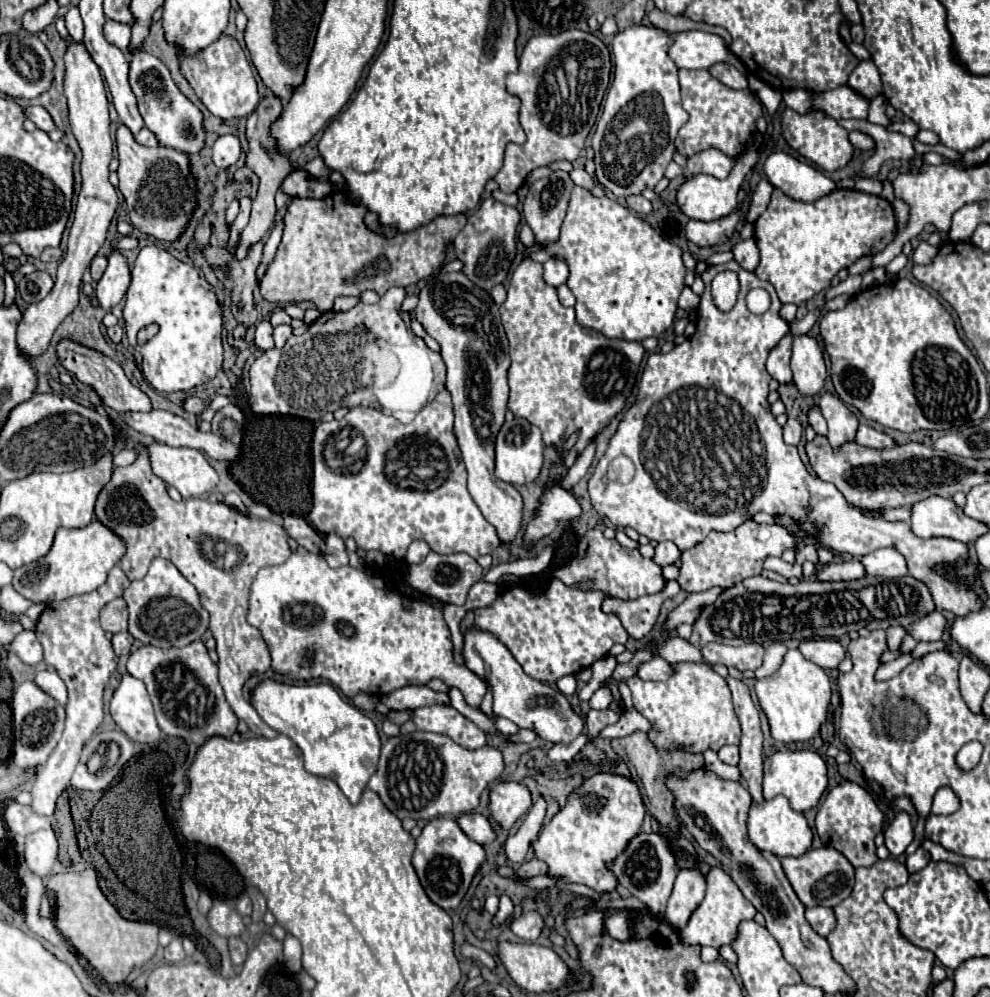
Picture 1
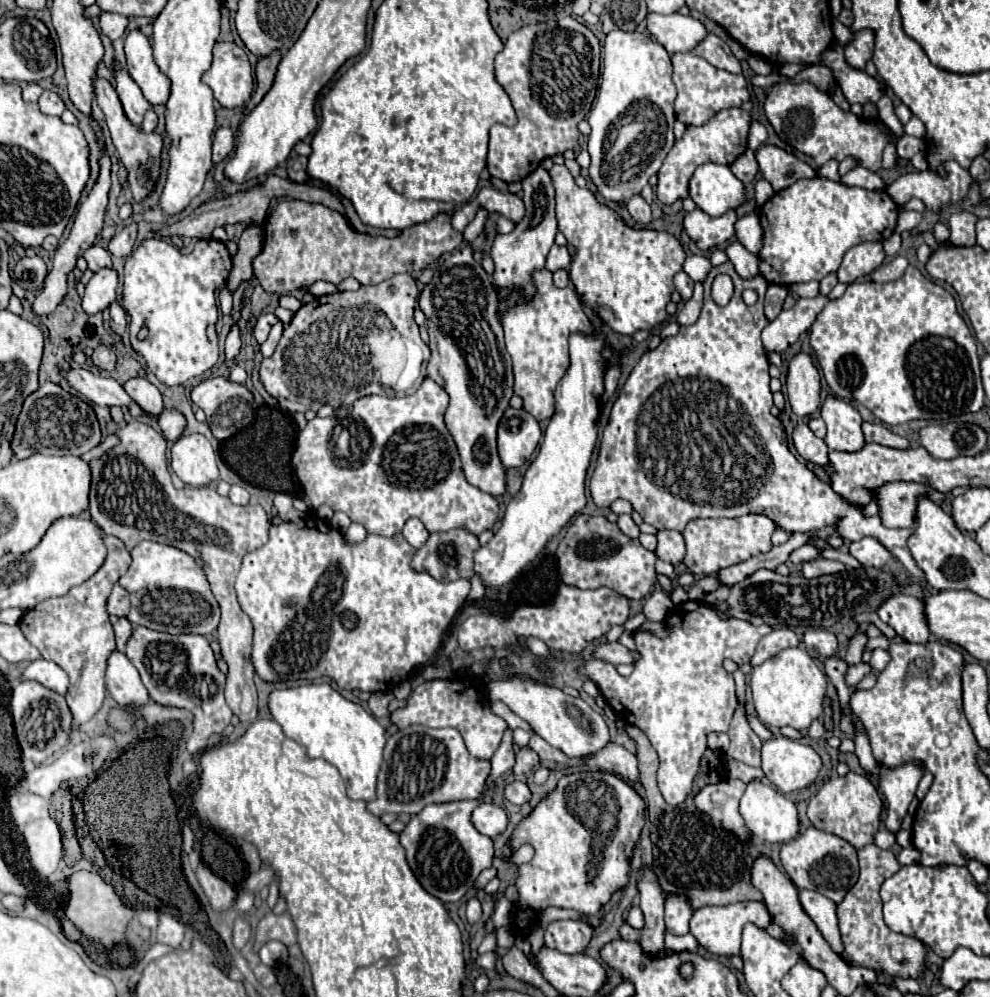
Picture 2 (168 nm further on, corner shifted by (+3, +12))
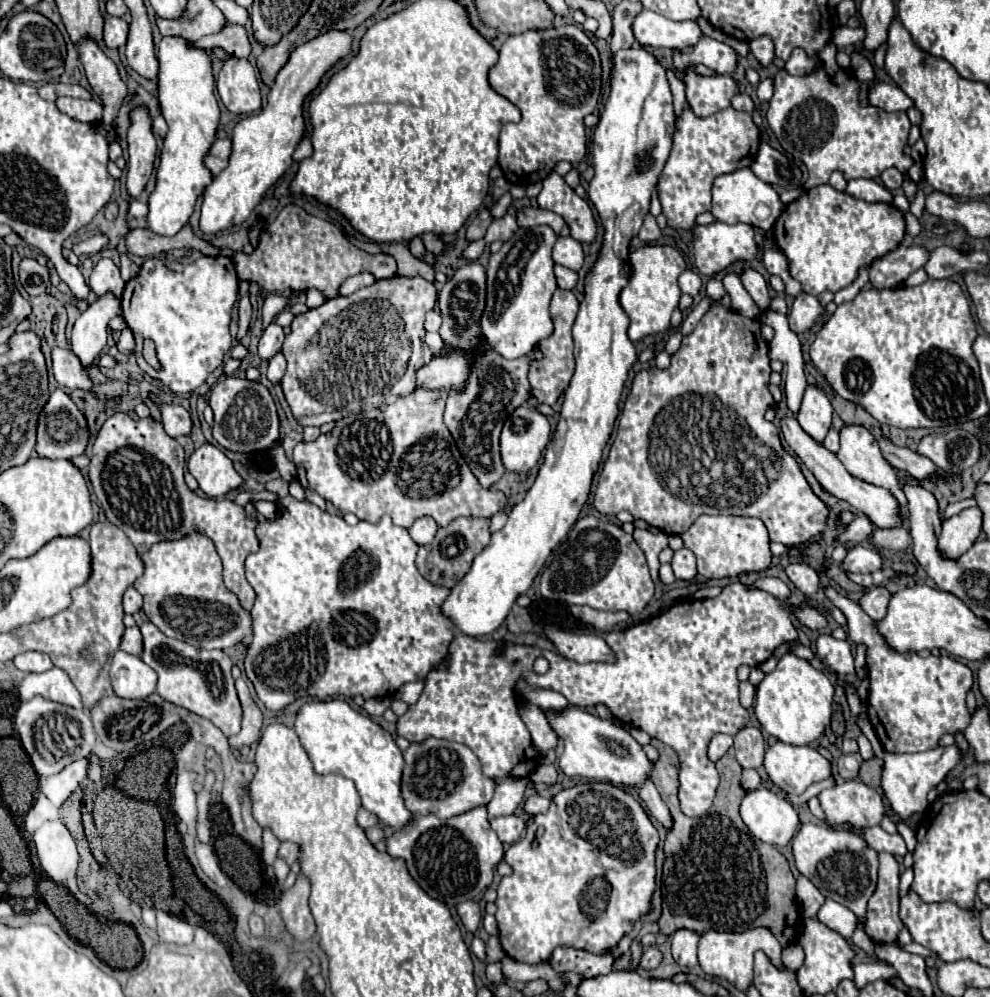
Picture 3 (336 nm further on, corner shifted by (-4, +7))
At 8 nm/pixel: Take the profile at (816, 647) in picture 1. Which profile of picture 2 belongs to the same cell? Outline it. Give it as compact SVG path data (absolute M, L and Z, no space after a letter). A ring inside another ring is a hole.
M809 629L803 637L803 643L809 651L821 657L833 657L837 653L837 637L825 629Z

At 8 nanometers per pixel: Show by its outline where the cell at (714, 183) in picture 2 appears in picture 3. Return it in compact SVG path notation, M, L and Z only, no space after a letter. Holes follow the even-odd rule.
M740 168L736 172L718 176L714 180L712 196L714 196L712 214L718 222L726 222L726 224L744 222L744 224L750 224L750 226L756 226L756 228L762 228L762 230L770 230L774 226L776 218L784 210L784 204L780 202L778 192L770 184L756 178L750 168ZM760 210L764 210L764 212L760 214Z

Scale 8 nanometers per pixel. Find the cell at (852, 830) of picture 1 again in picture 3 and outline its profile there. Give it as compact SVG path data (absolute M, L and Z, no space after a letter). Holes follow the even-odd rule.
M860 780L838 782L818 794L820 806L830 822L852 822L858 828L878 826L884 816L880 794Z

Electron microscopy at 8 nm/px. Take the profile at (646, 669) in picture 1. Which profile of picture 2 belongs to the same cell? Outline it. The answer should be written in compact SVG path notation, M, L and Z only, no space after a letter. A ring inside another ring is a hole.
M603 643L597 647L597 651L593 655L597 659L609 661L611 665L621 665L621 663L633 665L637 661L637 657L641 657L637 651L631 651L631 649L623 647L621 643Z

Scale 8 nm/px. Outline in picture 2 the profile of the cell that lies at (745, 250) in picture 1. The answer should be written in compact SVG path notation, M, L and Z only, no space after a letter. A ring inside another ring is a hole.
M731 241L731 243L727 245L725 253L727 253L729 261L735 265L735 271L737 271L741 277L749 279L749 277L753 277L753 275L759 273L759 269L757 269L757 255L749 253L739 241Z

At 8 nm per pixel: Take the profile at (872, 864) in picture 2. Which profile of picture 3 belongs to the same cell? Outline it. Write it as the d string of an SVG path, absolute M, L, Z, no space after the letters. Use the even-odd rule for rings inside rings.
M880 852L880 870L878 870L878 888L874 892L874 896L868 902L868 922L866 922L866 934L874 940L874 942L892 942L896 946L900 946L898 942L898 930L902 928L900 916L898 916L898 882L900 882L900 874L898 874L898 862L894 860L894 856L890 852Z

